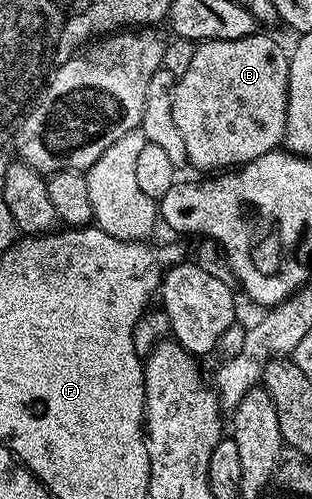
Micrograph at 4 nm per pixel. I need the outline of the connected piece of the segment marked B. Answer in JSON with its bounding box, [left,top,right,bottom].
[171,32,289,172]

